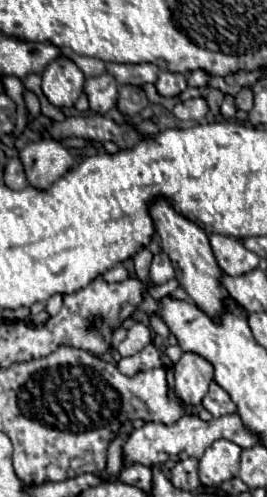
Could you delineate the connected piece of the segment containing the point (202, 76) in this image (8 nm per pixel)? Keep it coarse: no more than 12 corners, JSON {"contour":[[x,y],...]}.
{"contour":[[203,69],[189,73],[191,87],[203,87],[213,77]]}

